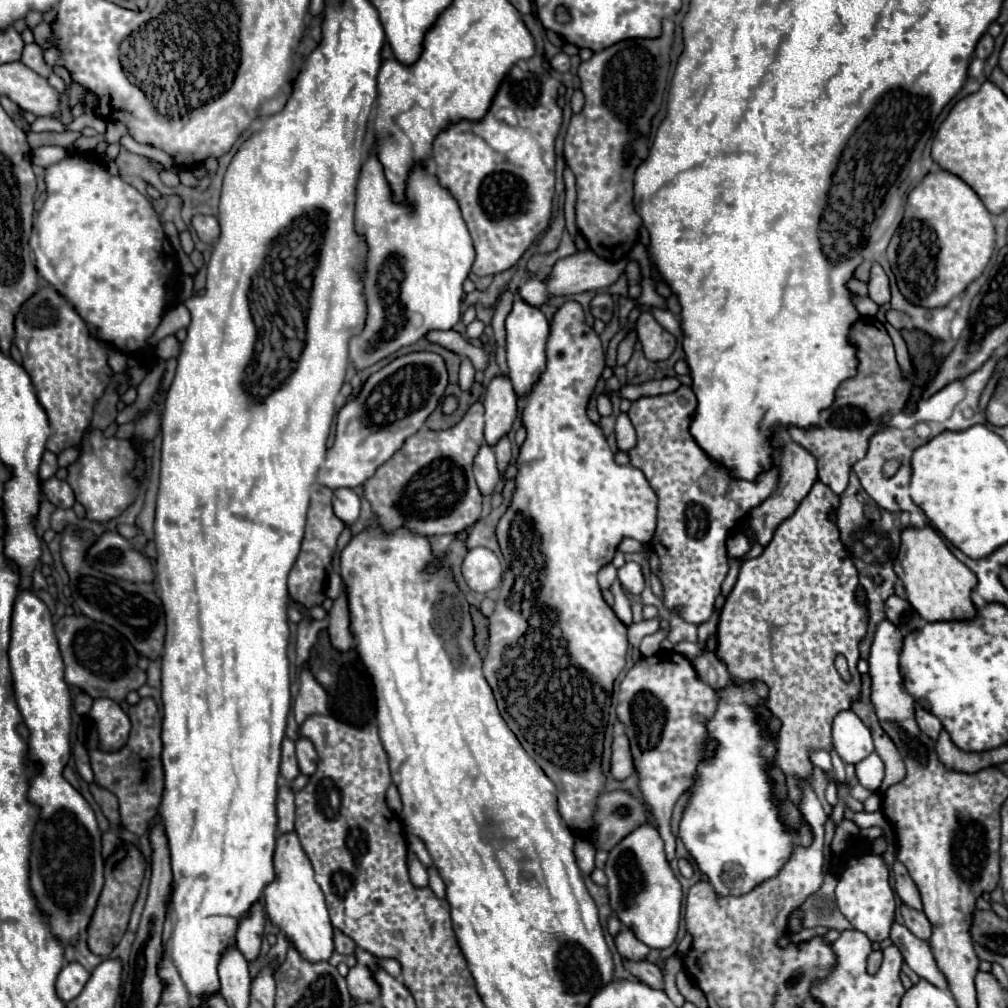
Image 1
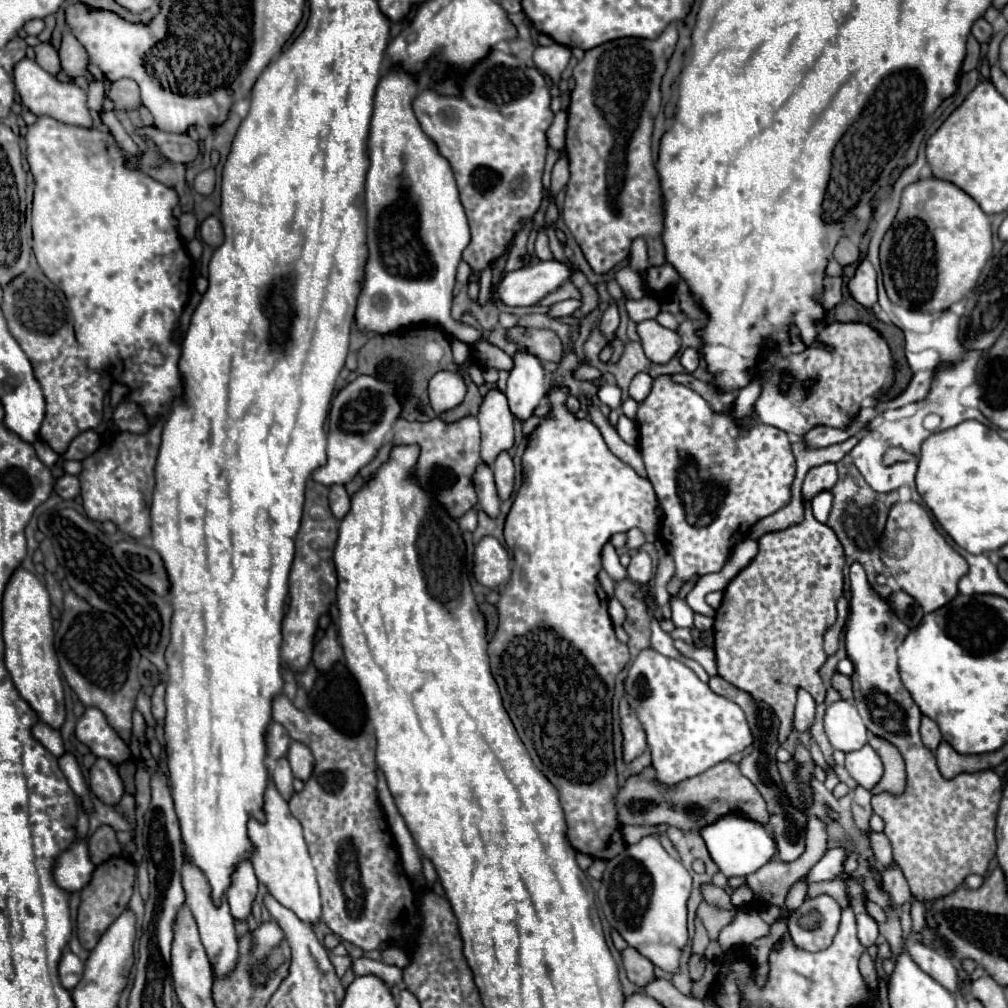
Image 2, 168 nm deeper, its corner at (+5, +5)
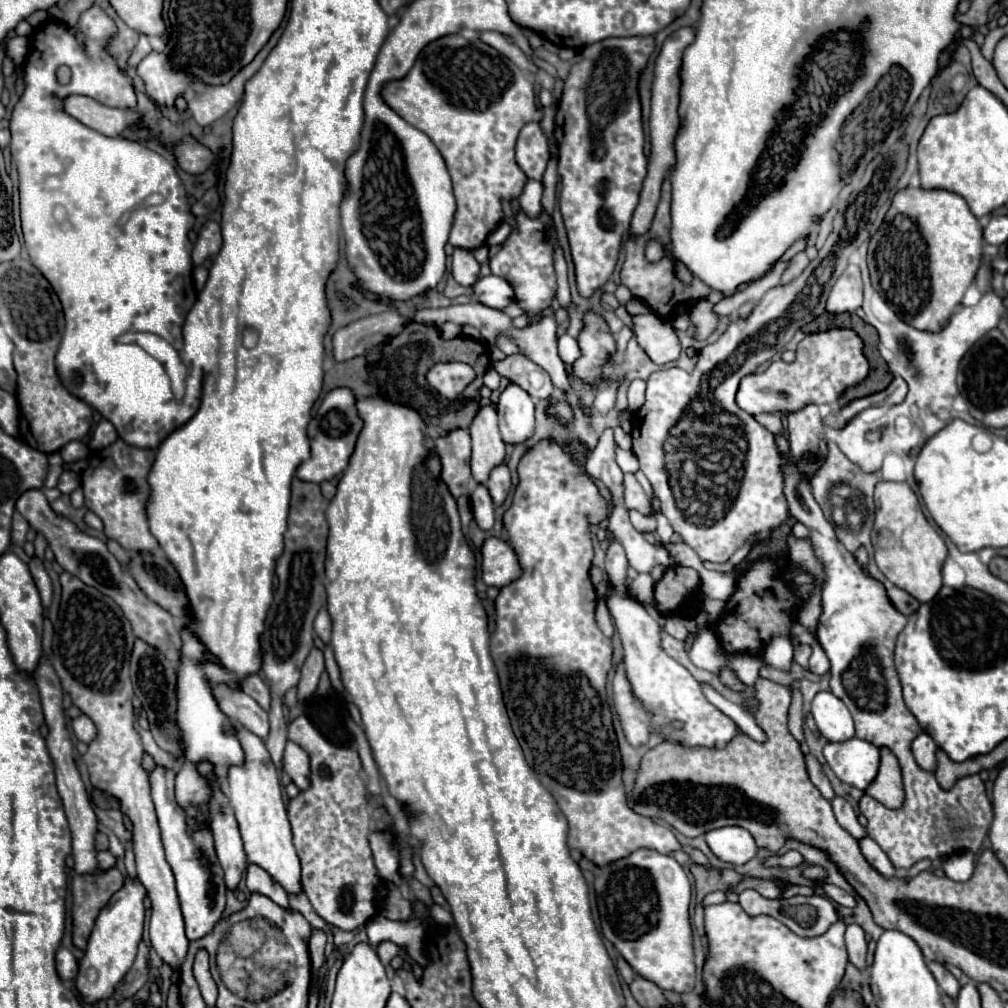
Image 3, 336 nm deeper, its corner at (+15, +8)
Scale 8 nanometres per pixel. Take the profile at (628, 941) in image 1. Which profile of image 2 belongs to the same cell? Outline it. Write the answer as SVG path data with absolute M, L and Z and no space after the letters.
M627 947L623 951L623 965L625 965L629 981L635 983L637 987L645 987L647 983L651 983L651 979L655 979L653 963L645 959L643 955L639 955L633 947Z

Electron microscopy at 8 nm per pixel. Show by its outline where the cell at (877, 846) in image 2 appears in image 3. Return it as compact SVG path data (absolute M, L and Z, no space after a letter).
M833 798L833 800L831 800L831 806L833 806L833 812L835 812L837 822L839 822L853 838L861 840L861 838L867 836L865 828L859 824L859 820L857 820L857 816L855 816L855 812L853 812L853 806L851 806L845 798Z

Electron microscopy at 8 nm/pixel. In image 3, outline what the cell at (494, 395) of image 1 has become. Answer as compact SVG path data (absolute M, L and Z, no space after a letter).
M481 406L469 426L473 454L471 454L471 472L477 482L485 482L489 472L503 462L505 442L501 440L497 426L497 412L493 406Z

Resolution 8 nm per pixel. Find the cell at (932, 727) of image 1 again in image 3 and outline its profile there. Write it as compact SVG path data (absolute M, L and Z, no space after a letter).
M919 732L919 736L913 740L913 756L917 760L917 764L923 768L923 770L929 770L933 772L935 768L935 750L937 750L937 744L933 742L933 738L925 732Z

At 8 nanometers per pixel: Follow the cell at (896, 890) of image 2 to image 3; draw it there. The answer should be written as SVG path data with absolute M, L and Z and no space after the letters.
M865 838L865 840L859 840L859 846L861 846L861 852L865 856L865 860L885 878L893 878L895 876L895 866L891 864L891 860L887 858L887 854L879 848L879 844L871 838Z

